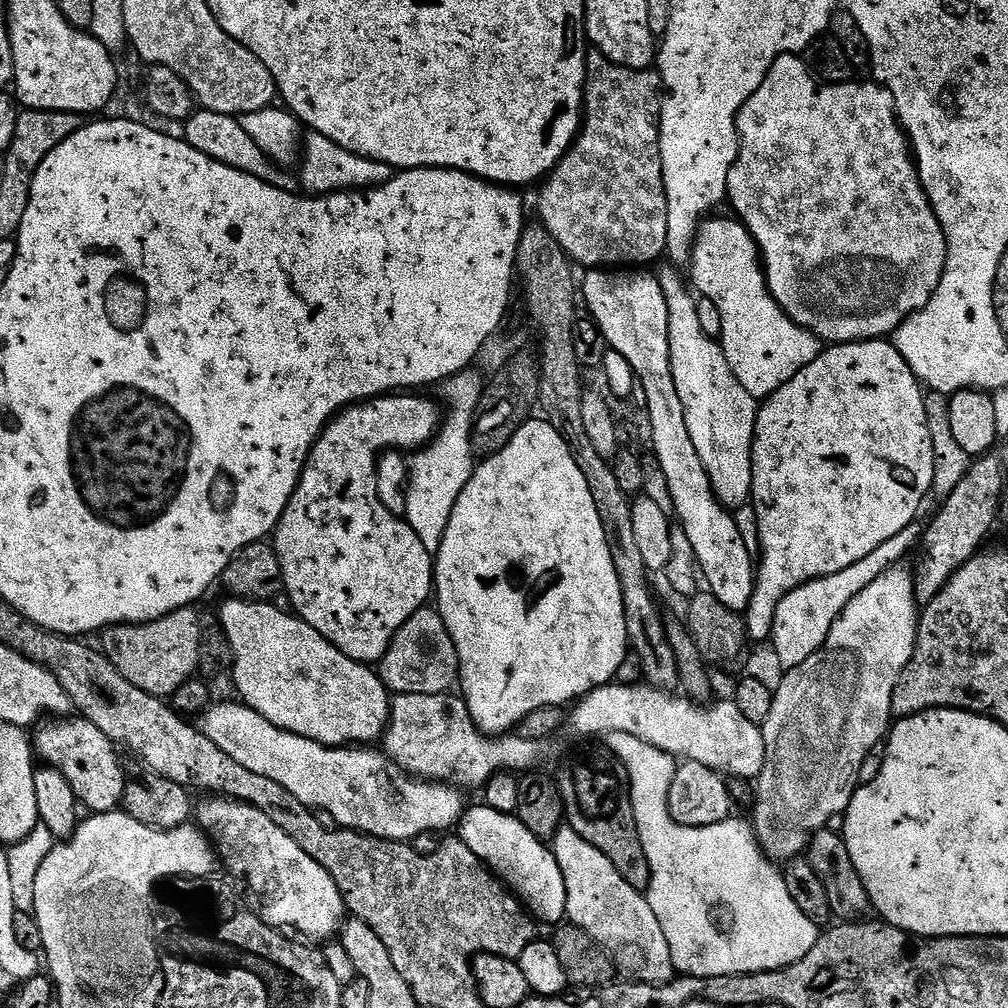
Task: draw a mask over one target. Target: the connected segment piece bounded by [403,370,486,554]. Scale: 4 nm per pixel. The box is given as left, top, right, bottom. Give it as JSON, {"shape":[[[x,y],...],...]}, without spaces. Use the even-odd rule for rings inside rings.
{"shape":[[[465,370],[444,381],[442,404],[446,415],[436,435],[432,437],[431,444],[419,449],[408,465],[406,510],[403,519],[408,521],[414,534],[418,534],[422,546],[426,546],[426,550],[433,554],[442,546],[442,538],[446,534],[446,526],[450,526],[450,514],[454,514],[458,494],[466,490],[466,482],[470,482],[472,470],[478,463],[472,451],[472,422],[476,418],[486,380],[472,371]]]}

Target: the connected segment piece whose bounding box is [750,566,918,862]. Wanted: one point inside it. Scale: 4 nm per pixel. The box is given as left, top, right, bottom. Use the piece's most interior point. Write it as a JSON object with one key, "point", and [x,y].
{"point":[827,716]}

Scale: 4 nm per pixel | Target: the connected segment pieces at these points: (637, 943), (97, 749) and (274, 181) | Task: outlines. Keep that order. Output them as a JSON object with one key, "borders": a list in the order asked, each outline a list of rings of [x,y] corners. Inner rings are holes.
{"borders":[[[[561,826],[552,837],[550,847],[558,858],[558,866],[562,866],[562,878],[566,878],[567,919],[577,928],[586,930],[590,938],[594,938],[594,942],[612,959],[621,977],[637,984],[669,984],[677,975],[677,970],[674,958],[670,958],[670,942],[666,942],[662,925],[659,924],[658,918],[654,918],[654,910],[650,910],[647,895],[634,890],[634,886],[630,886],[630,882],[626,882],[626,878],[622,878],[622,874],[614,870],[610,858],[606,858],[602,850],[594,850],[594,846],[590,846],[590,842],[582,838],[582,834],[570,827]]],[[[52,718],[41,723],[34,732],[34,752],[40,756],[47,765],[59,769],[66,774],[66,782],[74,790],[77,801],[89,813],[117,811],[124,803],[124,768],[120,765],[121,753],[117,745],[113,744],[98,726],[94,726],[89,720],[83,718]],[[40,728],[40,729],[39,729]],[[117,752],[117,753],[116,753]],[[85,804],[85,805],[84,805]]],[[[197,110],[193,112],[191,118],[183,121],[182,128],[184,128],[182,138],[190,146],[194,146],[194,150],[202,150],[202,154],[206,154],[226,166],[234,166],[234,170],[242,170],[254,178],[262,178],[262,182],[270,182],[270,186],[278,186],[278,190],[297,191],[297,177],[293,173],[291,176],[288,173],[291,171],[275,164],[258,146],[258,142],[254,142],[254,138],[250,138],[250,134],[246,134],[246,130],[242,130],[237,117]]]]}

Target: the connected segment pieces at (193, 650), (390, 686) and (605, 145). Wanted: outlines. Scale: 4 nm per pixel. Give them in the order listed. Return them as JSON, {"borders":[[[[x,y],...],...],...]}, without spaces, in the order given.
{"borders":[[[[195,607],[179,608],[149,624],[115,624],[99,633],[98,644],[110,663],[138,690],[151,696],[172,697],[197,675],[202,627]]],[[[435,607],[419,608],[394,634],[384,659],[378,665],[378,675],[389,693],[448,694],[457,687],[460,674],[458,650],[454,638],[446,630],[446,622]]],[[[592,50],[588,54],[588,77],[584,83],[584,115],[580,125],[580,134],[576,137],[575,144],[568,149],[568,152],[558,162],[558,166],[539,185],[540,197],[536,200],[536,208],[540,211],[539,223],[544,225],[544,229],[550,233],[562,246],[562,250],[568,255],[573,265],[583,267],[588,270],[597,268],[615,269],[617,266],[652,266],[659,256],[665,255],[666,246],[666,186],[664,185],[664,175],[662,174],[662,158],[660,157],[660,105],[662,103],[662,85],[660,83],[660,73],[656,70],[630,70],[628,67],[618,66],[610,62],[603,54]]]]}

